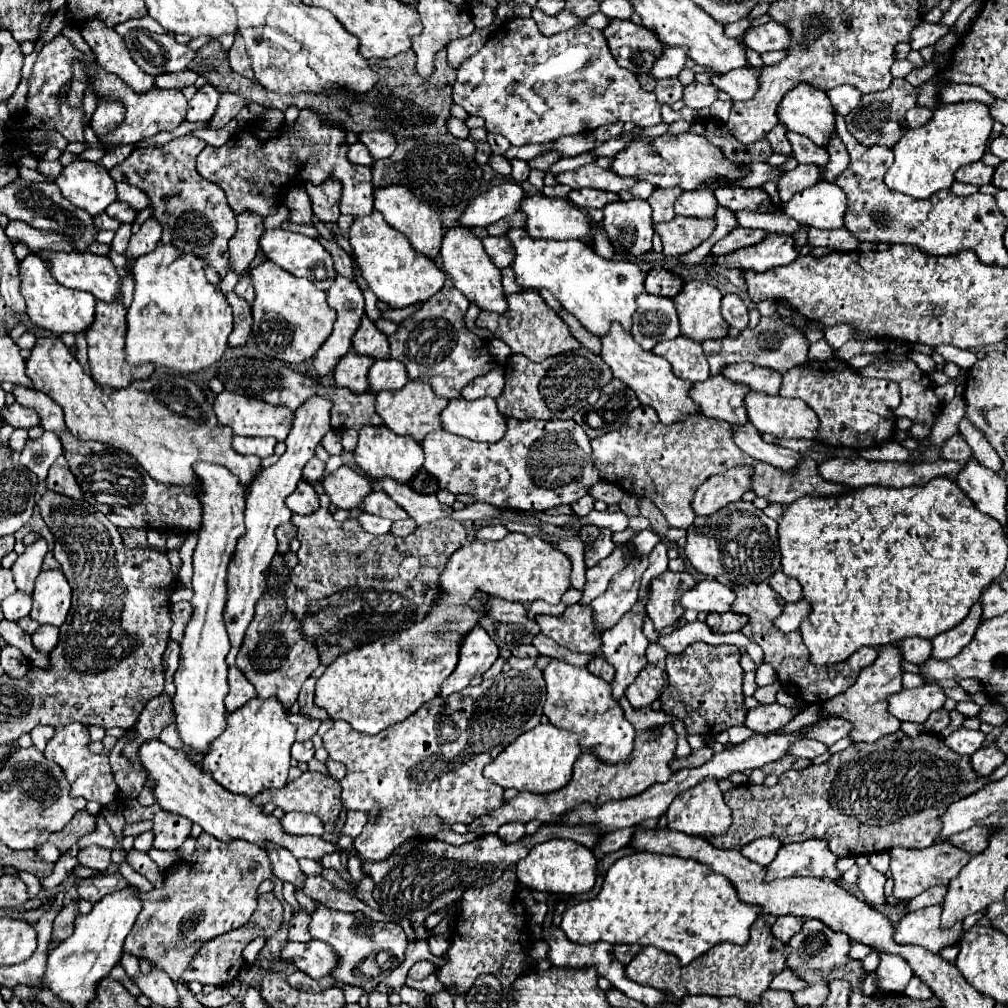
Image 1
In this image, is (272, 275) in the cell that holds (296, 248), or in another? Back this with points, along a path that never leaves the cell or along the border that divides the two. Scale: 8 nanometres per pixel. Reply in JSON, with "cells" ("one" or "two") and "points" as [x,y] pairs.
{"cells":"two","points":[[265,258],[272,260],[283,270],[293,274],[293,276],[308,278],[319,290],[327,293]]}

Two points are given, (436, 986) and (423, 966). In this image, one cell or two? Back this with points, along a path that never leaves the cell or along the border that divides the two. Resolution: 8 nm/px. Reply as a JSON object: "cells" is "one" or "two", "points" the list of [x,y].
{"cells":"two","points":[[408,977],[416,981],[423,981],[433,972],[435,972]]}

